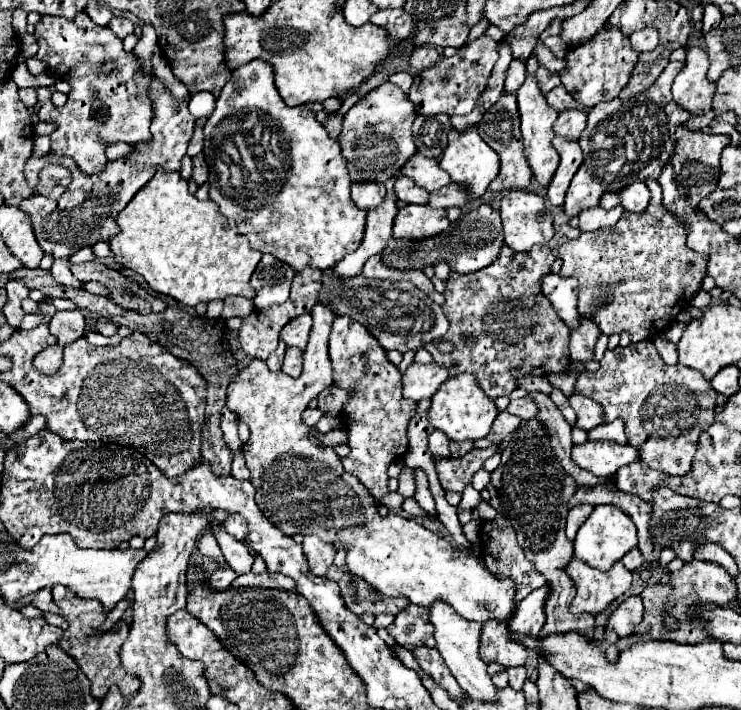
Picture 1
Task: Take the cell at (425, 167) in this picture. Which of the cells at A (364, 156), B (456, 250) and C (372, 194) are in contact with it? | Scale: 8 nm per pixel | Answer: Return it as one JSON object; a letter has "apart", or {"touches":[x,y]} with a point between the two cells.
{"A":{"touches":[406,162]},"B":"apart","C":"apart"}

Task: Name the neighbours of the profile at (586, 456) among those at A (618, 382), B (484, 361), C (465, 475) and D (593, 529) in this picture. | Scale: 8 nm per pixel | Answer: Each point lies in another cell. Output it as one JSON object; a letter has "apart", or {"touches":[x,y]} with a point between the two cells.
{"A":{"touches":[636,448]},"B":"apart","C":"apart","D":"apart"}

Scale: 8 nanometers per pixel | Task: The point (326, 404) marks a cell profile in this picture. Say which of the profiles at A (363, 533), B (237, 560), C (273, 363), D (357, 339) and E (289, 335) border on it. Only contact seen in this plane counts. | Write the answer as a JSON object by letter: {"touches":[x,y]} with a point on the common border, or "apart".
{"A":{"touches":[323,389]},"B":"apart","C":"apart","D":{"touches":[348,389]},"E":"apart"}

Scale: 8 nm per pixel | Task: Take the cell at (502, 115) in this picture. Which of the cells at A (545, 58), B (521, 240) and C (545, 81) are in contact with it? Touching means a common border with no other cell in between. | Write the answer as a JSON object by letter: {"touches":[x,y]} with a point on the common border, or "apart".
{"A":"apart","B":{"touches":[513,189]},"C":"apart"}

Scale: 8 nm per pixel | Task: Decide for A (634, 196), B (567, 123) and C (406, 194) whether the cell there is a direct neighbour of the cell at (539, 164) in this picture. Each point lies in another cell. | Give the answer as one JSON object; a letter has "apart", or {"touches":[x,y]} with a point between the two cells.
{"A":"apart","B":{"touches":[552,125]},"C":"apart"}

